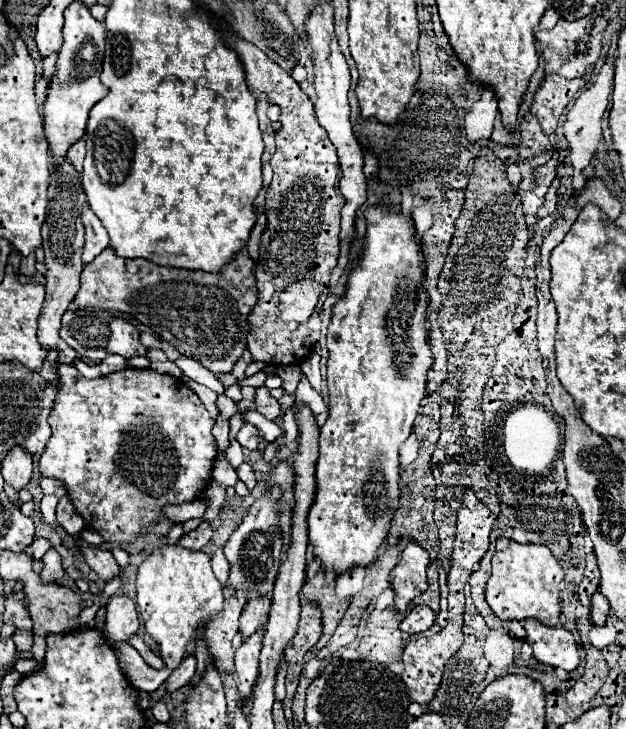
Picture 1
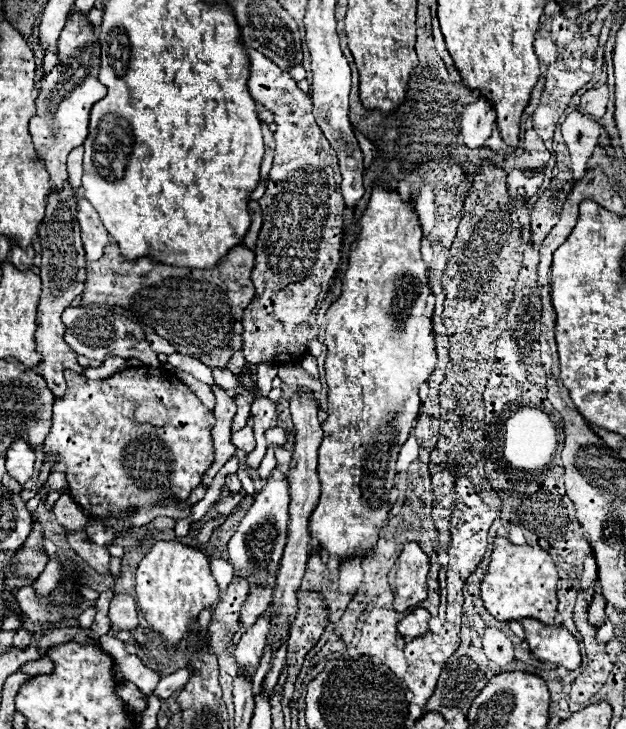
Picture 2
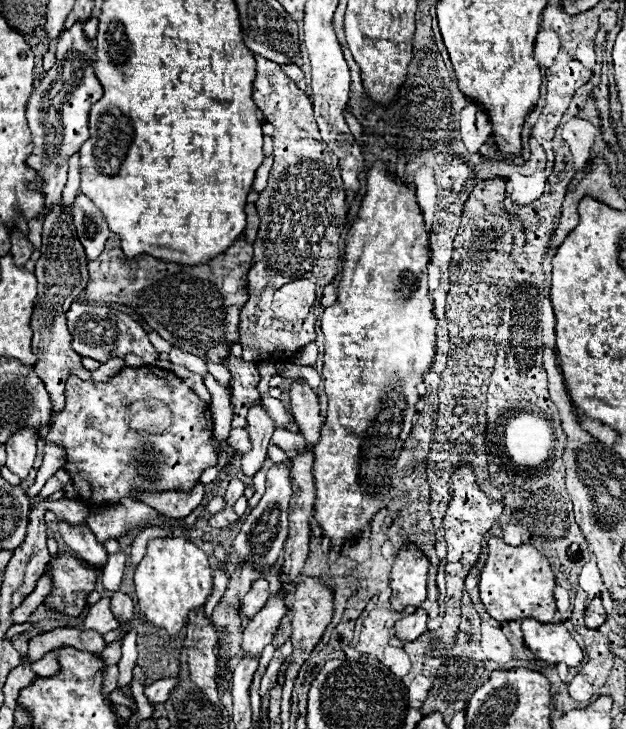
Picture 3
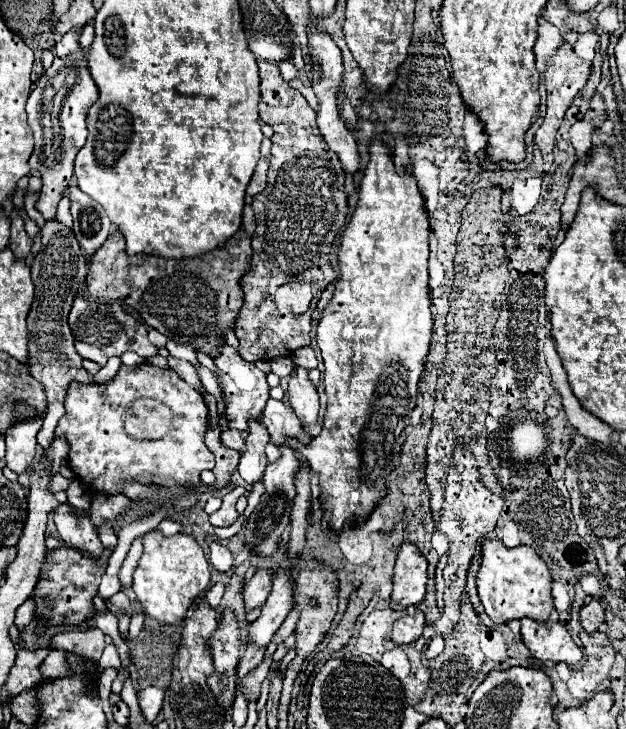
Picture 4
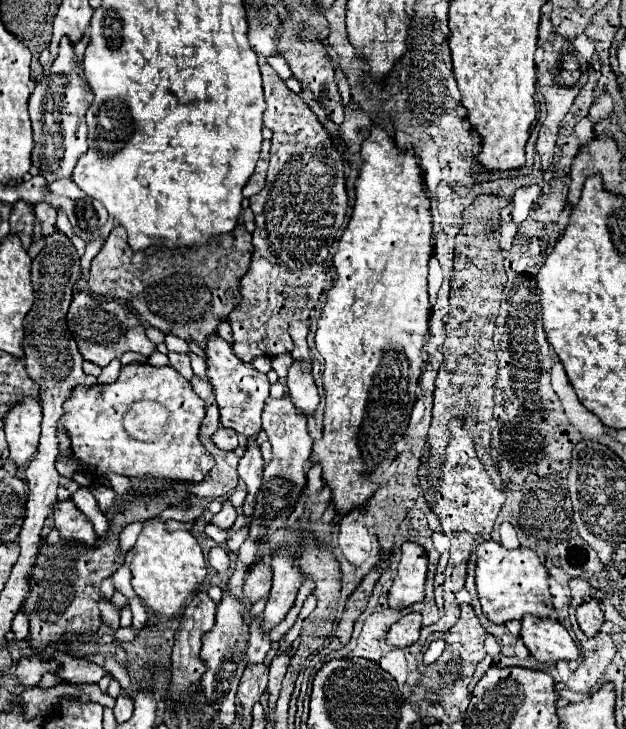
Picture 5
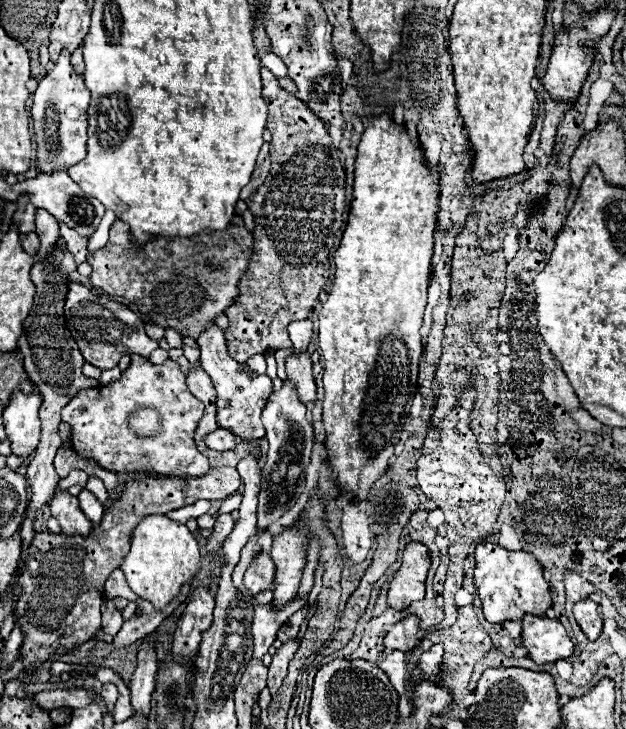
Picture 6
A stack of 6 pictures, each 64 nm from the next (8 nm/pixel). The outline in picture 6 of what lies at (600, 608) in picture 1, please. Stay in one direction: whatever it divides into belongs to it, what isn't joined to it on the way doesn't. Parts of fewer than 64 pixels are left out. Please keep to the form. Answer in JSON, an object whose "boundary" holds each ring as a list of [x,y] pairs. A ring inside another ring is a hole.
{"boundary":[[[580,600],[574,604],[574,618],[580,624],[588,640],[596,640],[602,634],[602,614],[596,602]]]}

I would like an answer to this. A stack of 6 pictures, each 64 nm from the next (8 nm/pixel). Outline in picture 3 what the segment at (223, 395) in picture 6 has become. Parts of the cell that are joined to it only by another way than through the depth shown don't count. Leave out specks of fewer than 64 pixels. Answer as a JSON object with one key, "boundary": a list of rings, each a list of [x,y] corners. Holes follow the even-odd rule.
{"boundary":[[[228,354],[224,358],[222,366],[230,370],[230,402],[234,410],[232,428],[246,428],[246,414],[252,406],[258,406],[262,402],[262,394],[258,392],[260,384],[260,372],[254,362],[244,362],[242,358],[236,358]]]}

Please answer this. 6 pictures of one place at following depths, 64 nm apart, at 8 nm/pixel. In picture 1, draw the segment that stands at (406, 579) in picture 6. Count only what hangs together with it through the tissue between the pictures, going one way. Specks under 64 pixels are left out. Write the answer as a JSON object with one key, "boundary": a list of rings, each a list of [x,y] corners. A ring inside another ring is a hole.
{"boundary":[[[408,544],[400,556],[400,562],[390,572],[390,584],[394,590],[394,604],[398,612],[406,612],[416,596],[426,592],[426,570],[430,566],[428,552],[418,544]]]}

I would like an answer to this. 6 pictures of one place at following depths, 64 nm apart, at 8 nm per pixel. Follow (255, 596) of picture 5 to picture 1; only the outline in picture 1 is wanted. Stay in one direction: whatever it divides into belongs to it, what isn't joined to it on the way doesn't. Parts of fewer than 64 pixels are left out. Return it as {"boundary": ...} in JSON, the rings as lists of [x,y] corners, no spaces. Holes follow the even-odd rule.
{"boundary":[[[266,594],[258,596],[254,600],[248,600],[248,604],[244,606],[242,616],[240,616],[240,634],[242,634],[242,638],[252,636],[252,632],[256,632],[256,628],[266,624],[268,608],[270,608],[270,596],[266,596]]]}

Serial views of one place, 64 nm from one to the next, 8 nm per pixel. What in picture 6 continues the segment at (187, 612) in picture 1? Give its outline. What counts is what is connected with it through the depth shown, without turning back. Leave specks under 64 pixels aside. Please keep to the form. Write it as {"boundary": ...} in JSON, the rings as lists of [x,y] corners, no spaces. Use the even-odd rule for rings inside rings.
{"boundary":[[[148,514],[132,530],[130,552],[124,556],[120,570],[138,596],[150,600],[156,608],[164,608],[180,592],[174,586],[182,586],[198,574],[200,548],[194,534],[184,524],[170,520],[166,514]]]}

